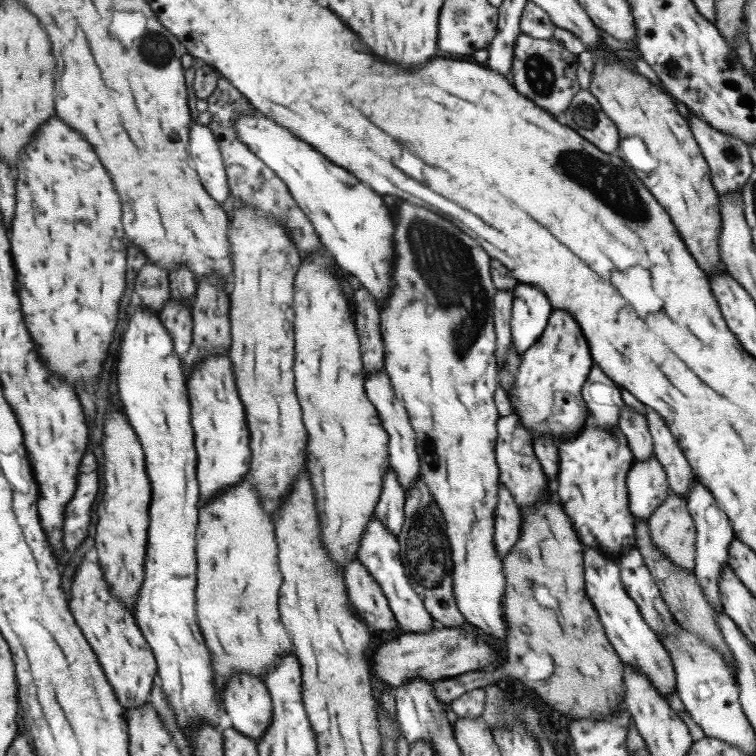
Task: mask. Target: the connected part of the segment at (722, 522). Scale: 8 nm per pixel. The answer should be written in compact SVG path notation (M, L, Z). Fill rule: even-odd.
M693 477L691 489L687 493L686 509L691 515L693 524L695 525L695 562L692 569L693 577L697 579L697 583L702 590L702 594L711 608L715 612L722 612L719 594L717 589L717 581L721 575L721 569L727 565L728 548L731 539L734 537L734 530L731 528L727 515L719 508L717 501L713 499L713 495L705 489L701 483L697 482L697 478Z

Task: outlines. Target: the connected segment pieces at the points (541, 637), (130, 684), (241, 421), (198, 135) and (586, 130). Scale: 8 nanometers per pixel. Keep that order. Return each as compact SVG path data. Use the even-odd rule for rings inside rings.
M556 481L550 482L551 492L556 496L539 505L522 509L523 532L519 543L511 553L503 557L506 569L506 595L504 614L509 626L507 635L507 662L498 669L465 672L459 676L433 682L437 698L451 704L466 692L486 688L511 678L530 688L545 704L557 710L564 718L573 720L608 720L623 703L623 663L617 651L610 645L609 638L598 621L598 614L585 592L585 567L582 564L582 541L579 540L571 519L563 509L557 496Z
M94 552L85 554L73 577L70 608L94 652L98 654L115 695L125 710L129 710L148 704L153 684L159 677L158 662L142 628L138 626L132 608L128 608L122 598L112 594L112 585L105 574Z
M228 353L209 355L209 358L199 361L188 379L188 388L192 404L192 422L194 424L197 452L199 455L198 479L201 485L201 503L205 505L209 499L219 495L221 491L237 485L250 474L252 462L251 431L247 422L247 409L239 395L235 369Z
M195 122L190 128L189 148L195 170L207 192L215 200L225 202L229 198L230 184L222 148L214 130L209 125L203 126Z
M579 89L569 101L566 112L558 117L575 134L579 134L587 142L591 142L605 154L616 154L621 143L616 126L602 112L599 101L588 89Z

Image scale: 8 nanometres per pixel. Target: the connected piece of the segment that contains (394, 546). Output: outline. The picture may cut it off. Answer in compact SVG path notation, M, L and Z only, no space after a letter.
M377 514L367 525L367 533L363 534L363 544L359 547L359 560L371 571L373 577L379 581L384 594L389 600L391 610L395 614L402 632L407 633L429 633L437 627L432 615L427 611L426 605L421 597L410 584L409 574L406 572L406 565L403 564L401 548L398 536L387 529L383 520Z

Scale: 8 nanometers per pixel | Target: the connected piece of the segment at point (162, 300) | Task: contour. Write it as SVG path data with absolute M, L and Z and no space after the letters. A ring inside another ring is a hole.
M155 262L147 263L137 275L135 290L141 297L141 305L160 311L171 299L169 270Z

